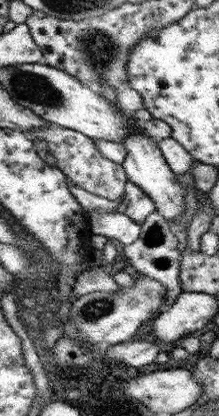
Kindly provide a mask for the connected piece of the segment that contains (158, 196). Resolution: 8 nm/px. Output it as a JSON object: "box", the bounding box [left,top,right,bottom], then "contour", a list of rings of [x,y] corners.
{"box":[122,133,186,224],"contour":[[[133,133],[125,137],[122,144],[127,150],[127,155],[122,165],[125,167],[126,176],[136,185],[139,186],[145,195],[155,203],[157,212],[159,212],[170,224],[180,218],[185,211],[186,190],[179,184],[174,170],[166,161],[161,147],[149,135],[145,133]]]}

